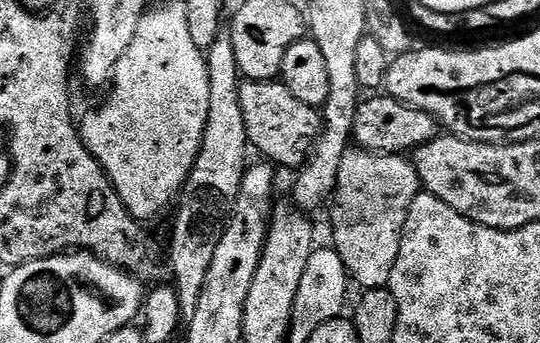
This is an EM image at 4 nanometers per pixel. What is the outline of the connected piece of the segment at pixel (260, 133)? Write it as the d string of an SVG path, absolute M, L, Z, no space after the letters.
M279 80L240 81L239 100L250 145L254 149L256 146L264 154L262 157L272 163L301 167L320 137L320 111L309 104L301 104L301 100L297 100L297 96L293 96L293 92L289 92L289 88L285 88Z

